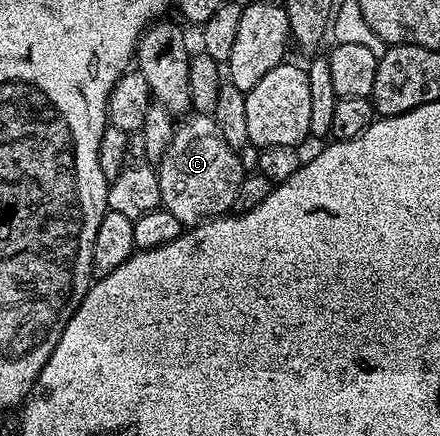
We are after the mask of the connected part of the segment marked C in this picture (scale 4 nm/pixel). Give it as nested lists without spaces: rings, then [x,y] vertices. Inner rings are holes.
[[[197,113],[185,117],[177,125],[170,148],[166,148],[166,156],[160,158],[156,170],[163,209],[174,212],[185,228],[227,215],[236,205],[238,188],[246,173],[240,157],[222,140],[222,132],[212,117]]]

